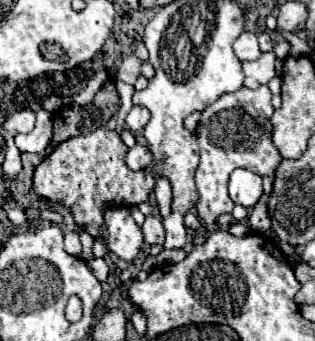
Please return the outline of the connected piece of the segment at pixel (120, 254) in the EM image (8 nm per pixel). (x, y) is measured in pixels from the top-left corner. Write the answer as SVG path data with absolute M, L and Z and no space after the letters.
M107 208L105 224L109 238L103 242L95 240L93 254L97 258L103 258L107 252L113 252L117 258L133 262L141 252L143 232L133 220L131 212L127 208Z

